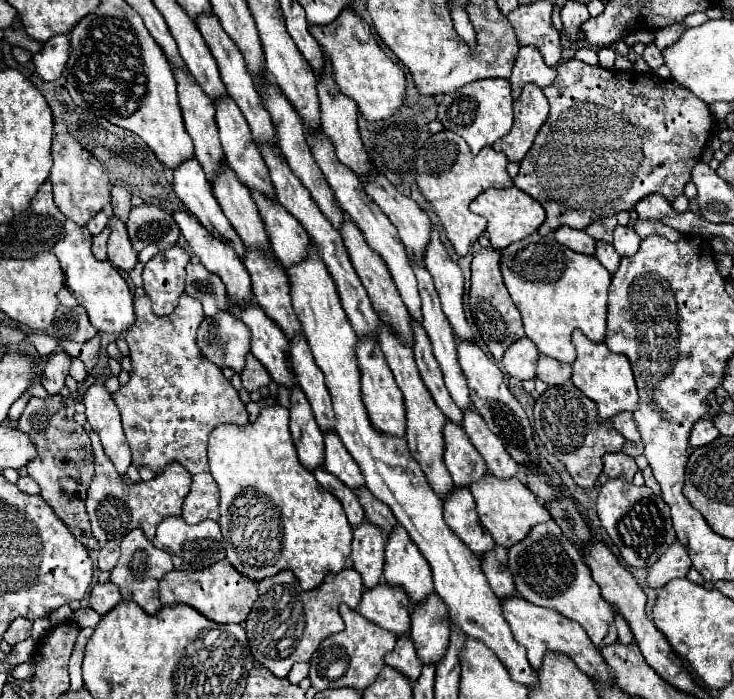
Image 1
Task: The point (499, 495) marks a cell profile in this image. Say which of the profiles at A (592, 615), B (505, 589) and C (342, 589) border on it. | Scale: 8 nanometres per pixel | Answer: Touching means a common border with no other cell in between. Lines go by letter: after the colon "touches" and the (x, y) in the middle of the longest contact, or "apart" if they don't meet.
A: touches (527, 532)
B: touches (502, 545)
C: apart

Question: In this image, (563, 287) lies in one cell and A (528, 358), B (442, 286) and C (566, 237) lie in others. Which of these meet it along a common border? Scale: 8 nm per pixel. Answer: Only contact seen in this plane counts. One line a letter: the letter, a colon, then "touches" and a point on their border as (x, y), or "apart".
A: touches (533, 343)
B: apart
C: touches (569, 247)

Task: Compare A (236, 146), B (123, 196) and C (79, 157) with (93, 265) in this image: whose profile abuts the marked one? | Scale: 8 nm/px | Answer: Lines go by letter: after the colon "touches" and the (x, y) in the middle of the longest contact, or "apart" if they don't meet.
A: apart
B: apart
C: touches (76, 223)

